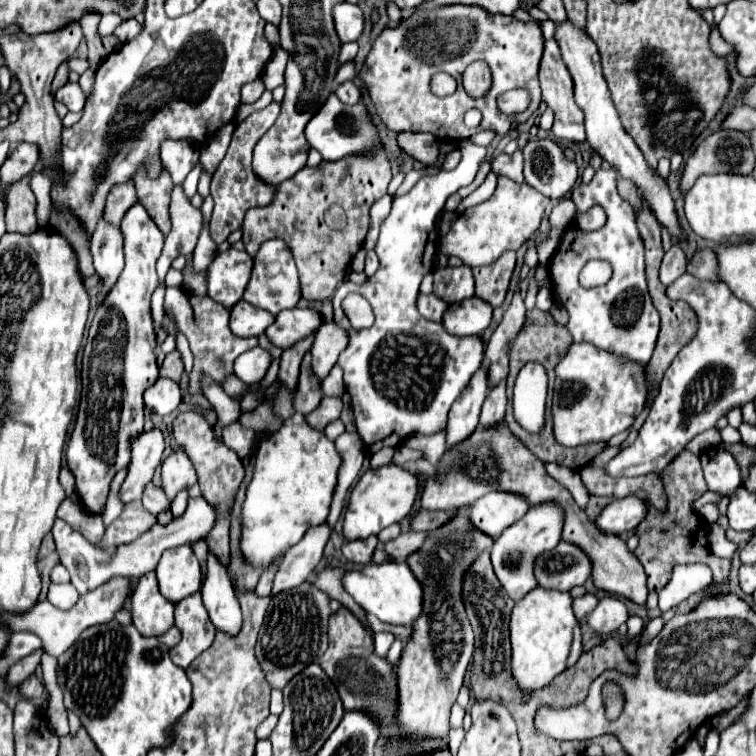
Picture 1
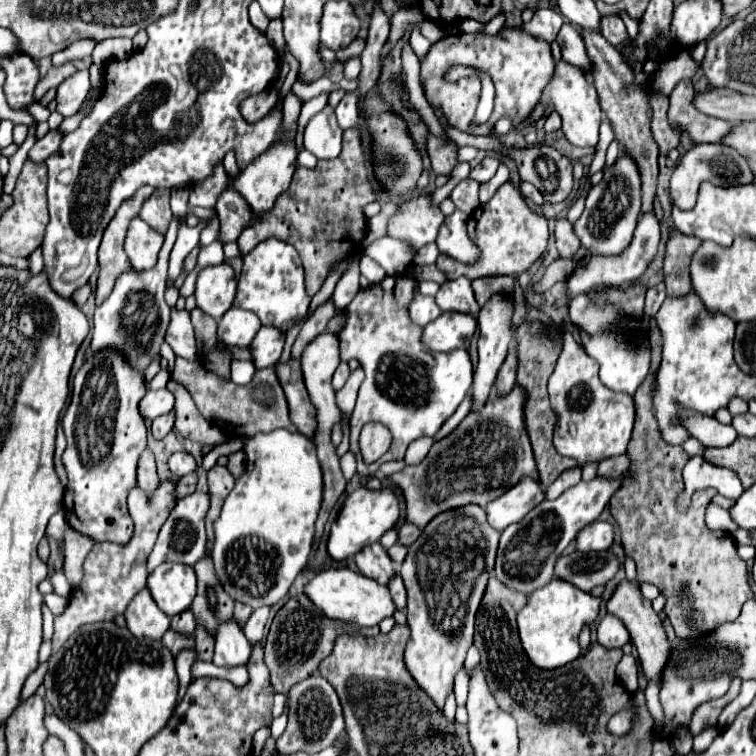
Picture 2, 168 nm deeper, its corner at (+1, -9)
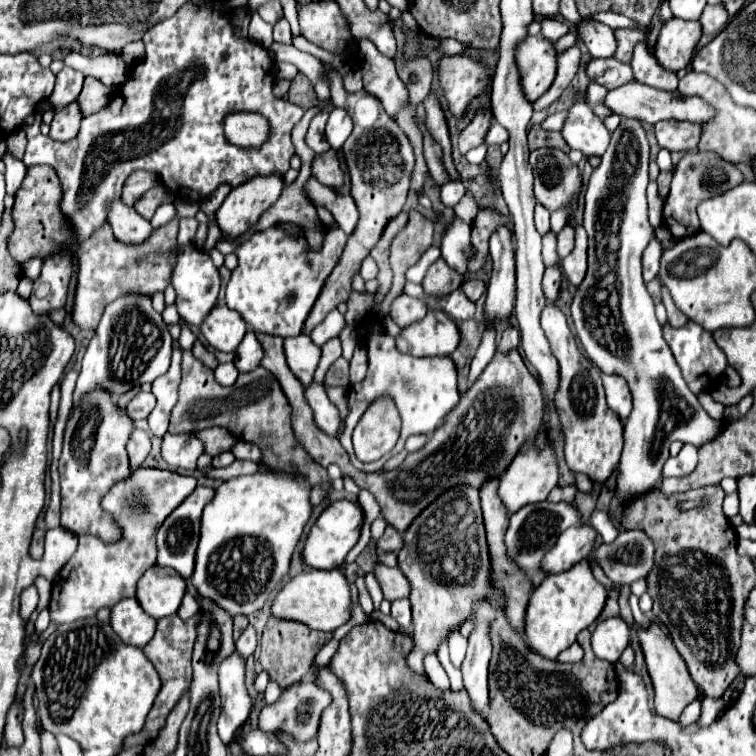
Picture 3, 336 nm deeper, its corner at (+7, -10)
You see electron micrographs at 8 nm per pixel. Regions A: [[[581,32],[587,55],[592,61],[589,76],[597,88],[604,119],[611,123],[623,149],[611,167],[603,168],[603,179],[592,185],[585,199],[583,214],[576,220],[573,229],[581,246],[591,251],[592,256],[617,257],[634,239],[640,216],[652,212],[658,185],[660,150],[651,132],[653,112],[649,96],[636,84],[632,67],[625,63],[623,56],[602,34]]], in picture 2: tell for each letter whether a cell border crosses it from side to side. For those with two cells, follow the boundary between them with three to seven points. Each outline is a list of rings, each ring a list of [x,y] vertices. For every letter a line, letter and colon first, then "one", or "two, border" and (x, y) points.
A: two, border (623, 149), (630, 155), (639, 169), (641, 176), (642, 213)

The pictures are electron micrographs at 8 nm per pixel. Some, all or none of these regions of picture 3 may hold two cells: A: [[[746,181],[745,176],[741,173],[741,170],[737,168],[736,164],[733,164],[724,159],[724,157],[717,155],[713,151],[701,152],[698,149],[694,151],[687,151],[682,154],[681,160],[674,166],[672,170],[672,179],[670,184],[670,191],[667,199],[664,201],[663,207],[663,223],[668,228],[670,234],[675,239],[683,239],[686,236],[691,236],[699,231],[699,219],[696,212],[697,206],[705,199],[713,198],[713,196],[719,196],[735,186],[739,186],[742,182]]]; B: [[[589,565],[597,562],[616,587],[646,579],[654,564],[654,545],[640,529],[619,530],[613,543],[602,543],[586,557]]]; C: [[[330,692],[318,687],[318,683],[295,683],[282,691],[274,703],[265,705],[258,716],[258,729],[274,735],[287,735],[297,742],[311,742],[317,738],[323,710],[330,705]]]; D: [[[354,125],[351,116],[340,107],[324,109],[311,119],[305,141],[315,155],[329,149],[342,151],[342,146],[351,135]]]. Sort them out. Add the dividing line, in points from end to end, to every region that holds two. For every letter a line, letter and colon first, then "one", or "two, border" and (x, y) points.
A: one
B: one
C: one
D: two, border (329, 110), (324, 135), (330, 148)

